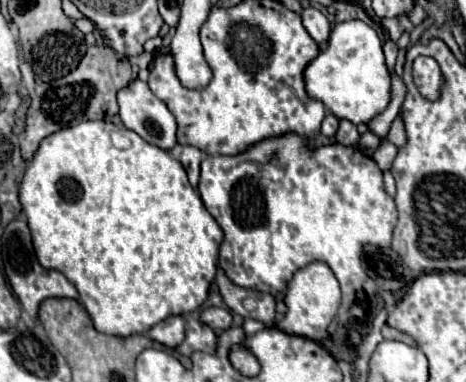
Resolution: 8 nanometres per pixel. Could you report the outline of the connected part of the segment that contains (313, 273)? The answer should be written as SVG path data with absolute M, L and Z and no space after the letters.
M315 261L315 263L309 263L307 267L303 267L303 269L299 269L287 285L285 303L287 303L287 315L277 325L279 329L283 329L285 333L291 333L291 335L309 337L309 339L315 339L315 341L325 339L327 327L333 321L333 317L337 315L339 305L341 305L339 281L335 279L331 267L327 267L327 263L323 263L323 261Z

